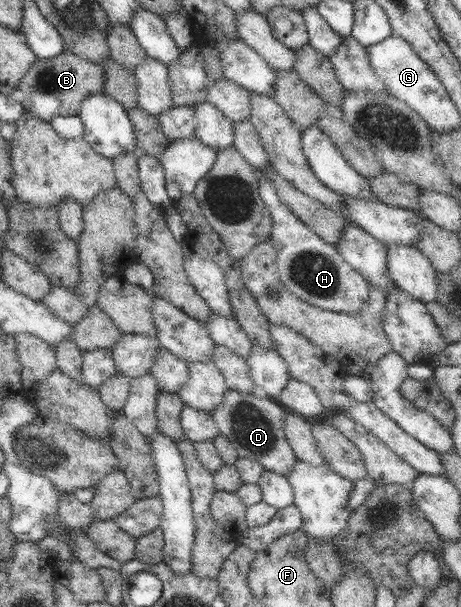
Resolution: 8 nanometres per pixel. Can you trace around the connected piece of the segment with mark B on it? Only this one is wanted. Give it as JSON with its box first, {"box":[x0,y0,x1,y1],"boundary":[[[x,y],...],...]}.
{"box":[17,50,106,123],"boundary":[[[65,50],[53,59],[37,59],[22,77],[17,89],[24,94],[21,102],[23,111],[51,123],[56,116],[77,115],[85,98],[103,92],[106,77],[102,64],[90,62]]]}

